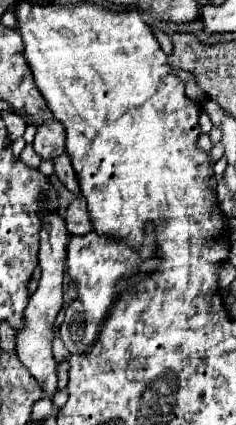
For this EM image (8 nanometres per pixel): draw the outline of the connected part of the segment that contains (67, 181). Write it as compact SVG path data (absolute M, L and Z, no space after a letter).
M61 154L57 158L53 158L53 166L55 166L55 174L59 176L59 180L73 192L79 190L79 184L77 184L77 178L75 178L75 172L73 172L73 166L71 166L71 160L67 154Z

